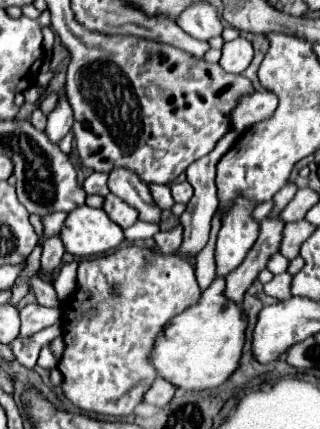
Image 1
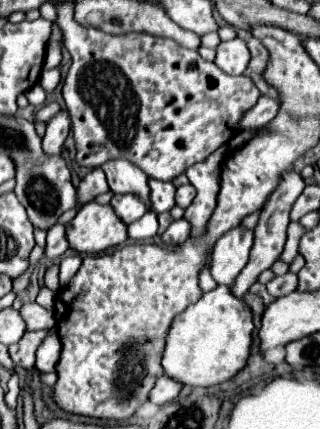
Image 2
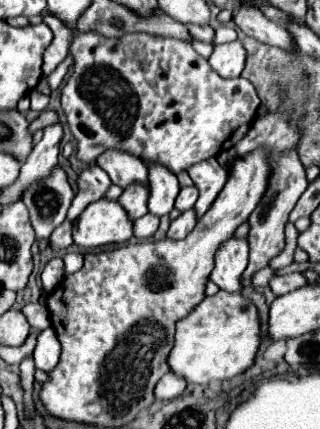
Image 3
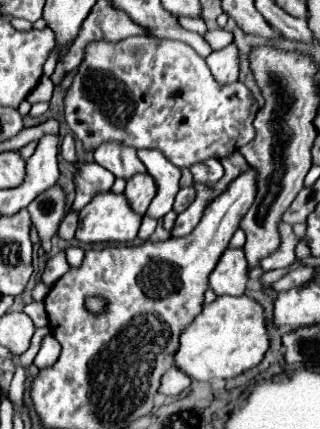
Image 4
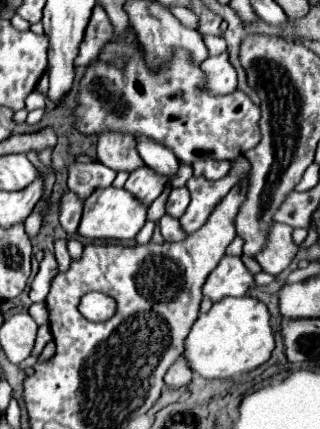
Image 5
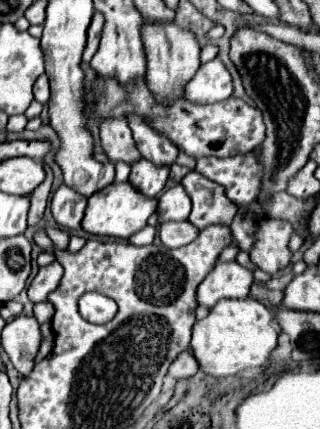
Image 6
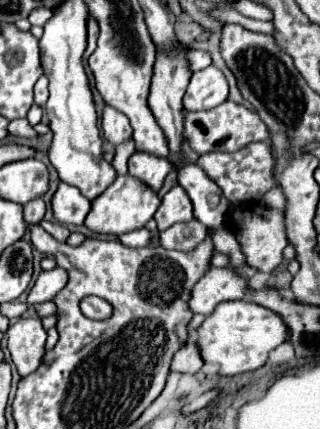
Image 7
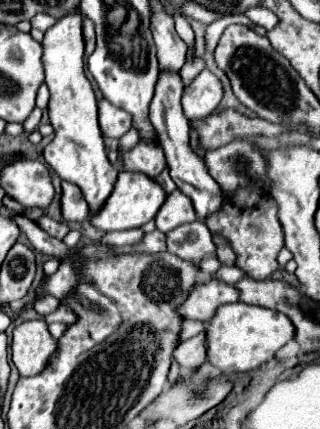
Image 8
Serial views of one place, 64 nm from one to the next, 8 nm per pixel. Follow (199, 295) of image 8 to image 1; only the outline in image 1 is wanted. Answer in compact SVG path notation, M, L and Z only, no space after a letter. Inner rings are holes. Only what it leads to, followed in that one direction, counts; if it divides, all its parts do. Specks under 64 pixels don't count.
M240 200L240 204L224 218L216 242L216 274L220 278L226 278L238 268L256 242L260 224L252 220L252 210L254 206L248 204L248 200Z

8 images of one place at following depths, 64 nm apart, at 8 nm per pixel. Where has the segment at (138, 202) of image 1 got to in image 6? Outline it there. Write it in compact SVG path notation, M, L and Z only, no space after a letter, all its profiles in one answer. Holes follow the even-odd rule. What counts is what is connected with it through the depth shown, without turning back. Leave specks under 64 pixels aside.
M108 118L100 124L100 144L112 162L124 160L128 164L140 160L140 152L134 144L132 130L126 118Z

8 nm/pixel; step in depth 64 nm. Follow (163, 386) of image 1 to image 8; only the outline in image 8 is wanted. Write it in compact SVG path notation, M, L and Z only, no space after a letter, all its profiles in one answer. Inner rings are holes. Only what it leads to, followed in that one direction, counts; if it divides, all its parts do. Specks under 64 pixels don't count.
M206 332L182 342L174 350L174 360L180 364L182 370L200 368L206 362Z

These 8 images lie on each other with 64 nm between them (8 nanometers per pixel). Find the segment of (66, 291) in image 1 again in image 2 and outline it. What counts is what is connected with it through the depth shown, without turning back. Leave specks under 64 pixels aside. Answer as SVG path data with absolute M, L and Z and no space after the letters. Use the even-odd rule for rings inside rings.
M68 256L60 260L60 288L64 288L70 282L70 278L78 272L80 264L82 264L80 256Z

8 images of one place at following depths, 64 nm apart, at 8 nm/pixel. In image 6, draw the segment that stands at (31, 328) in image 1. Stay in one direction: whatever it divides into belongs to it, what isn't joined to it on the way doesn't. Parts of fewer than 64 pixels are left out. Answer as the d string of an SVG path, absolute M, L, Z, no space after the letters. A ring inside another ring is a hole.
M40 302L40 304L34 304L34 318L44 324L48 320L52 320L54 316L54 306L50 302Z

